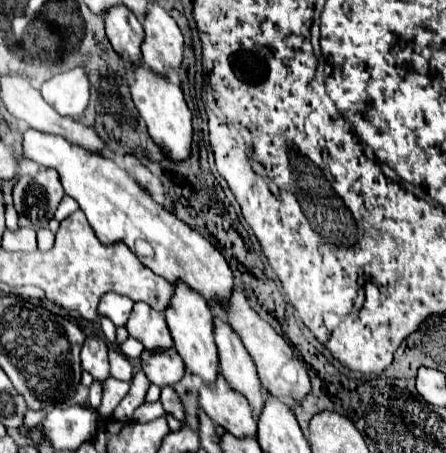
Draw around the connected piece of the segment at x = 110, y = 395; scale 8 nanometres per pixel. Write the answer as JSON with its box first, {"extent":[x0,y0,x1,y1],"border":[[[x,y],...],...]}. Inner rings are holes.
{"extent":[97,376,130,418],"border":[[[110,376],[103,382],[103,396],[101,405],[97,409],[100,417],[108,418],[113,414],[115,408],[127,395],[130,389],[130,383],[119,381]]]}

